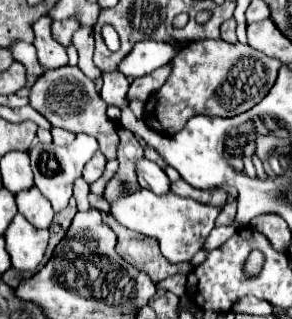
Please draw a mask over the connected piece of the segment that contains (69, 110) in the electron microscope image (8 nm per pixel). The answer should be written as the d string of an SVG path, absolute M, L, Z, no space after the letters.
M77 65L57 67L55 71L45 71L41 77L37 77L33 87L29 89L29 105L33 109L37 109L53 127L61 127L61 129L67 129L67 131L73 131L73 133L89 133L89 135L93 135L99 141L99 151L107 159L115 159L115 151L119 147L119 125L107 117L107 105L101 99L101 95L97 93L95 83L87 75L83 75L83 71Z

